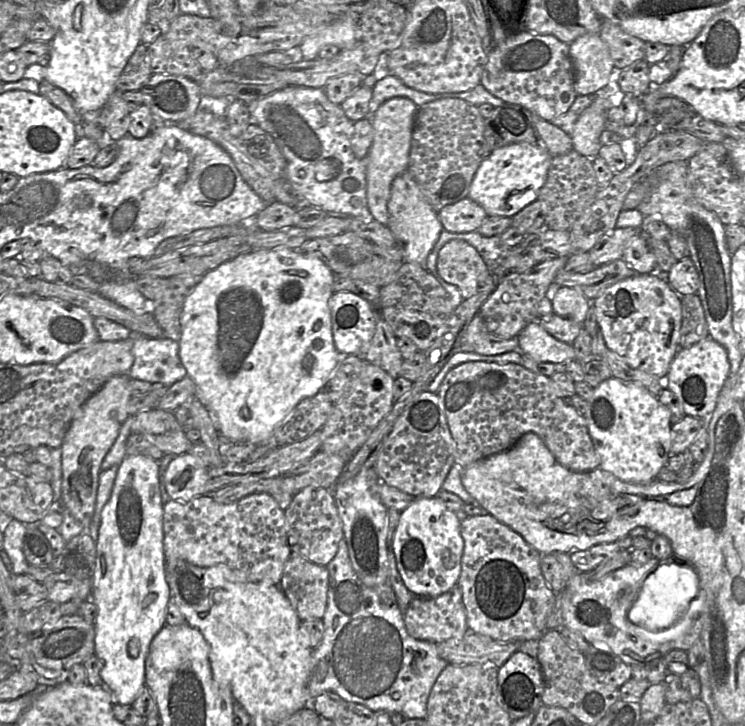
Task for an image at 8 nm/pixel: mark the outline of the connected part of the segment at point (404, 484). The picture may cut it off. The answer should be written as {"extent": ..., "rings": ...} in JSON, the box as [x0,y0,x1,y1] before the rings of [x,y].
{"extent":[375,392,456,498],"rings":[[[422,392],[397,419],[386,438],[375,463],[380,481],[414,498],[438,495],[455,463],[456,443],[453,439],[438,393]]]}

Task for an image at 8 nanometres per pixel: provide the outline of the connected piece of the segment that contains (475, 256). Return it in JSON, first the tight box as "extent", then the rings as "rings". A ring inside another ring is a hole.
{"extent":[437,240,492,300],"rings":[[[452,240],[441,249],[437,271],[445,282],[459,289],[464,300],[476,295],[479,282],[492,274],[478,251],[463,240]]]}

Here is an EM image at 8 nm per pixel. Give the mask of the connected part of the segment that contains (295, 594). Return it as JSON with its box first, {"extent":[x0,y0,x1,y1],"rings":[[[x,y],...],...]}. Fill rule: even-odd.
{"extent":[280,551,329,620],"rings":[[[292,551],[283,569],[280,589],[303,620],[322,619],[328,599],[329,571]]]}

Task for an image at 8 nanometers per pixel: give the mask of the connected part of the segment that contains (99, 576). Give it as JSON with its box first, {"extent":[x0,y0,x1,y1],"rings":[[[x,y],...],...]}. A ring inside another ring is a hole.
{"extent":[90,455,170,706],"rings":[[[143,455],[125,456],[118,467],[111,496],[102,509],[96,540],[90,595],[97,607],[94,653],[102,663],[102,681],[110,686],[115,701],[124,706],[131,706],[145,685],[145,661],[153,638],[166,624],[166,608],[170,599],[163,547],[164,504],[161,501],[158,472],[157,460]]]}

